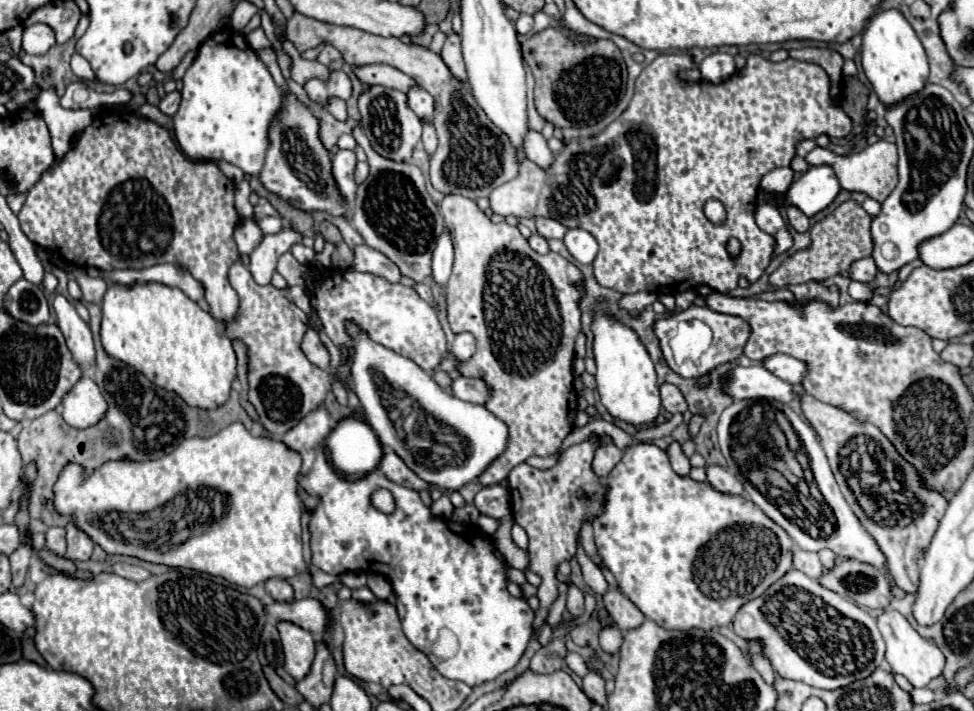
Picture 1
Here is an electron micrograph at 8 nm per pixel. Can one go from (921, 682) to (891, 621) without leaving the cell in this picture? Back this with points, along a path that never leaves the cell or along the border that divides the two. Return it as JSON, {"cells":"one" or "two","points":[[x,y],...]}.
{"cells":"one","points":[[913,665]]}

